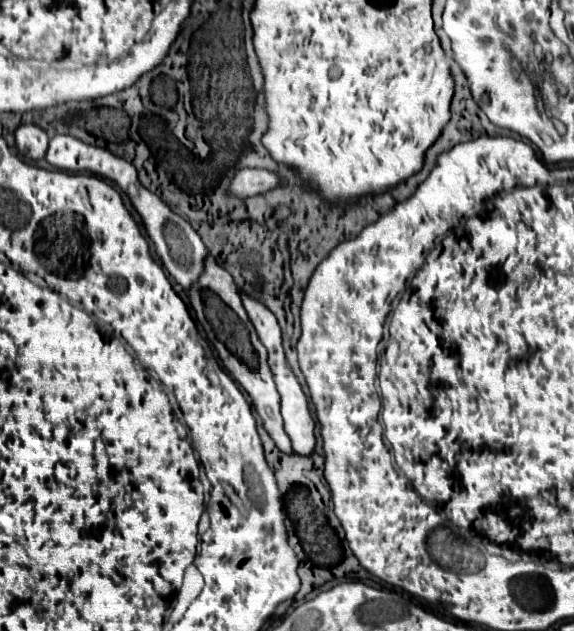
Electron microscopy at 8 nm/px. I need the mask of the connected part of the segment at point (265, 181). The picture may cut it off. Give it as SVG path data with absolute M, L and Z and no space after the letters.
M236 170L234 178L228 186L228 194L238 196L238 198L248 198L248 196L256 196L262 194L270 188L274 188L278 184L278 178L268 172L268 170Z

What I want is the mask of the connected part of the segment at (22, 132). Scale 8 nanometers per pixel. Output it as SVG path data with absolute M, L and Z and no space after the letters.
M22 124L16 130L16 146L22 156L30 160L42 160L48 150L48 134L36 124Z

